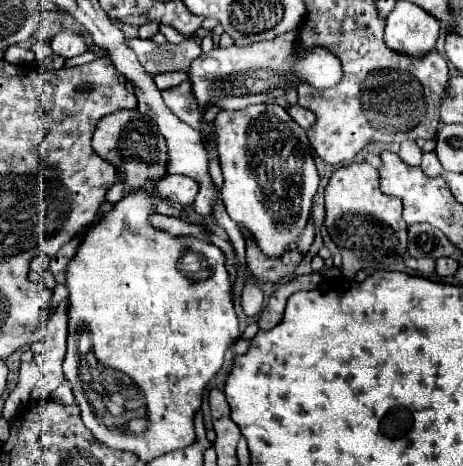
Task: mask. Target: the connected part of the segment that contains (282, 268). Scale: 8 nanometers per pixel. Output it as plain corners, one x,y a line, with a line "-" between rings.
249,233
245,243
247,243
247,267
259,283
277,283
279,279
291,275
303,259
303,253
299,251
297,243
291,243
287,247
287,253
283,253
283,257
279,259
263,257
263,251
255,245
255,241
251,241

